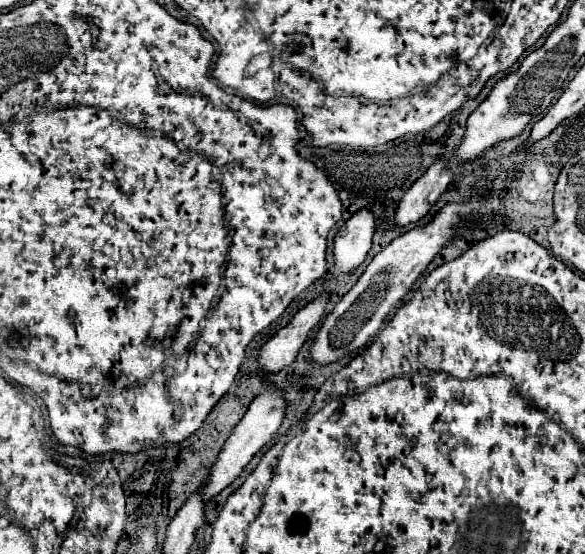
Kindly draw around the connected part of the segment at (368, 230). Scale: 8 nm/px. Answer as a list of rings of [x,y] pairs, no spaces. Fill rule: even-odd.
[[[360,209],[358,213],[354,213],[350,221],[344,223],[344,229],[338,229],[334,237],[336,275],[350,275],[364,263],[366,253],[370,251],[370,245],[372,245],[372,235],[374,235],[374,215],[368,209]]]

